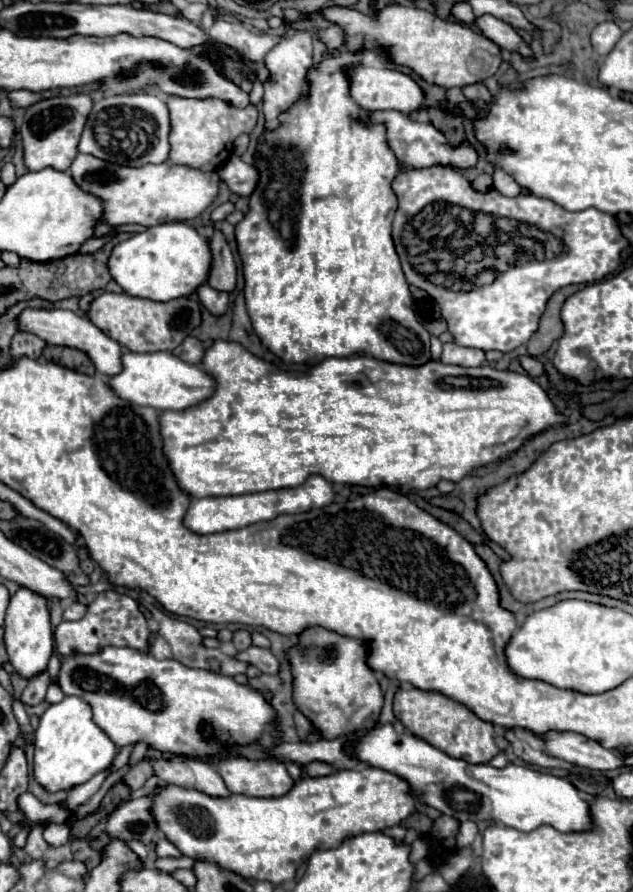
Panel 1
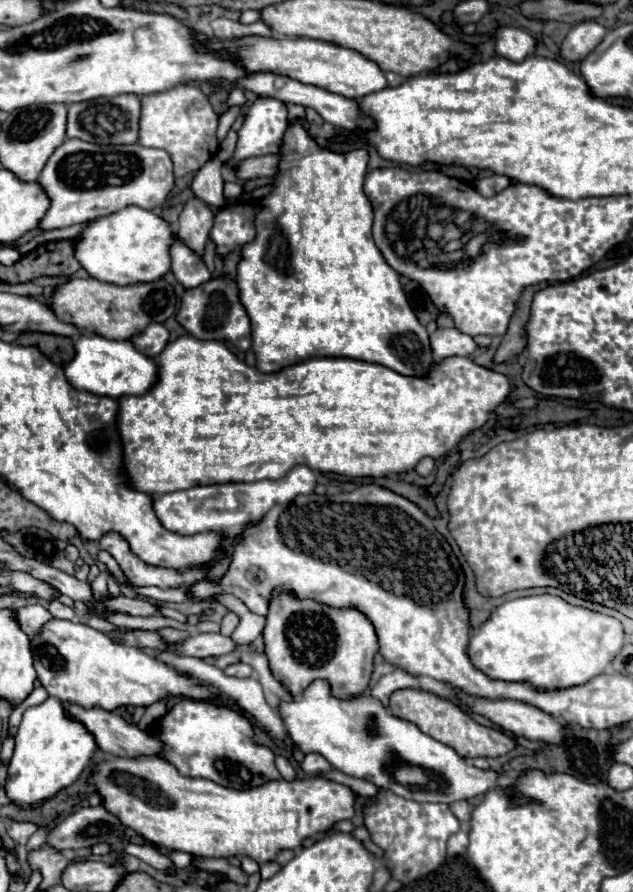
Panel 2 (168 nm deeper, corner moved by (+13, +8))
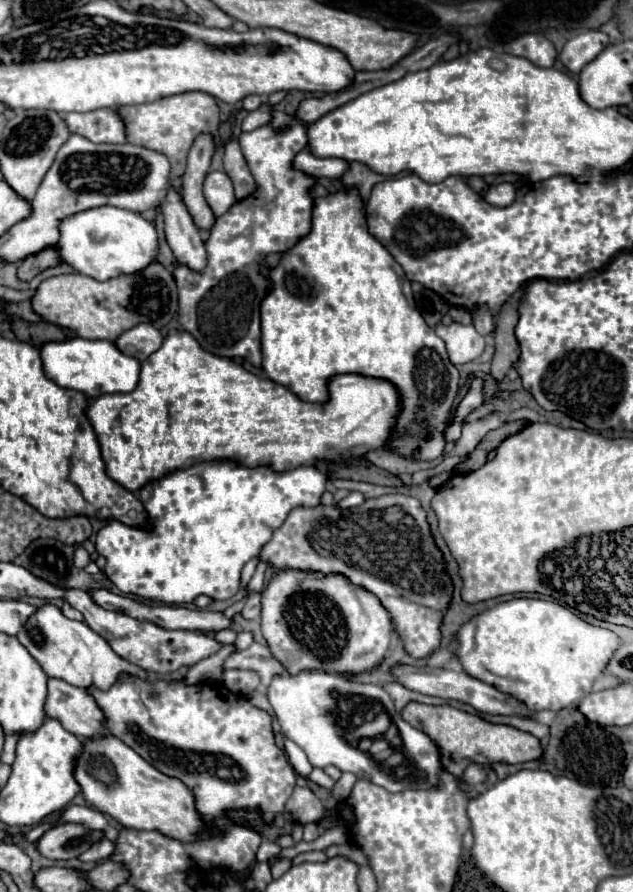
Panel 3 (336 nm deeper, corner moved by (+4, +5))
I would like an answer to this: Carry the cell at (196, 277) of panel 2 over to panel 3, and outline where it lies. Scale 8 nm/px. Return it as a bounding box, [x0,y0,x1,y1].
[159,187,207,271]

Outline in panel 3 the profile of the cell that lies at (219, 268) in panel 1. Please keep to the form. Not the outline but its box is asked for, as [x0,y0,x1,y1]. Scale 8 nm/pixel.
[183,133,215,229]

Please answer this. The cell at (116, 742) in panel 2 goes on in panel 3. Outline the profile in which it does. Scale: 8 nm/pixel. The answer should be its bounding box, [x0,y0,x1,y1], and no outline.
[45,679,109,737]

